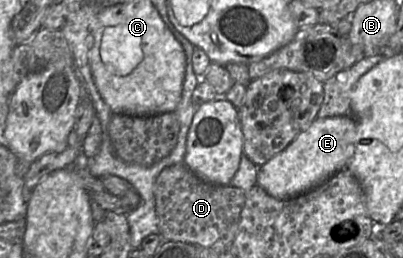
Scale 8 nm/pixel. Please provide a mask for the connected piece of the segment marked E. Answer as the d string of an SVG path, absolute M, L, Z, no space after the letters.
M351 115L317 117L283 151L258 166L257 184L278 199L292 198L311 190L347 168L355 152L356 135L356 123Z

